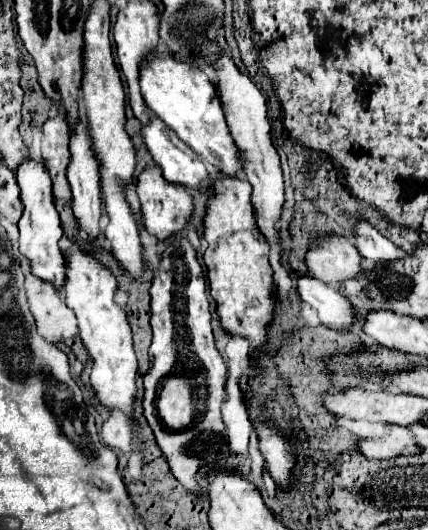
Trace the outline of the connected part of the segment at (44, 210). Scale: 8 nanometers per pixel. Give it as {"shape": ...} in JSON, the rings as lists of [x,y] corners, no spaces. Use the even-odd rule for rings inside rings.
{"shape":[[[31,157],[23,159],[23,163],[17,167],[17,185],[21,189],[21,203],[23,203],[23,217],[19,221],[19,251],[31,261],[33,273],[43,279],[53,283],[55,287],[63,287],[65,281],[65,259],[63,253],[59,251],[59,239],[63,237],[59,213],[53,205],[53,189],[51,189],[51,177],[47,175],[47,169],[43,161],[35,161]]]}

